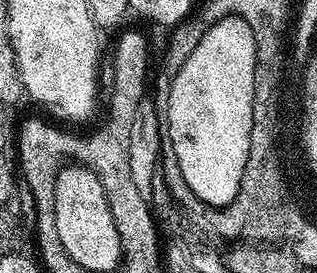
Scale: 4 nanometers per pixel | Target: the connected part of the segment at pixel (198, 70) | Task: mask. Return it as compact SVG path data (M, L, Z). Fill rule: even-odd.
M226 17L217 23L211 25L209 31L205 31L192 44L191 65L183 68L183 73L177 74L175 80L175 105L169 106L169 123L165 127L165 137L169 141L175 137L175 161L181 169L181 174L185 177L185 183L189 183L189 191L193 191L193 195L197 195L197 199L201 199L210 205L228 205L233 203L235 198L235 190L241 187L241 175L243 174L243 163L251 150L251 89L252 89L252 68L253 68L253 38L251 36L251 28L249 23L245 23L242 17Z

